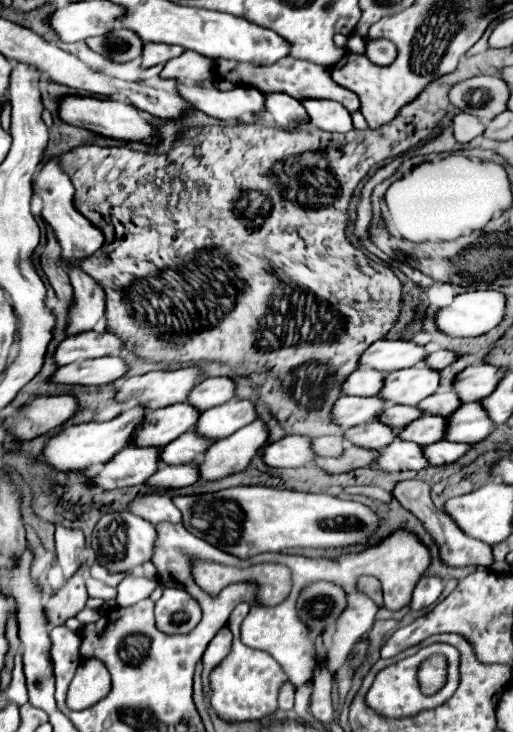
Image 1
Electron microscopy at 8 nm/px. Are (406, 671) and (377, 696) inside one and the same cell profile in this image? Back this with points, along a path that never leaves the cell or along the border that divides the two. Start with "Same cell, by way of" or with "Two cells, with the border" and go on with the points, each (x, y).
Same cell, by way of (395, 683), (375, 694)

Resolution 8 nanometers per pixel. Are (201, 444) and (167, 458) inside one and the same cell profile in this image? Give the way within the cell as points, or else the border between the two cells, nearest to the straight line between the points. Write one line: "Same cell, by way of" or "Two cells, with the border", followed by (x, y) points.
Same cell, by way of (174, 451)

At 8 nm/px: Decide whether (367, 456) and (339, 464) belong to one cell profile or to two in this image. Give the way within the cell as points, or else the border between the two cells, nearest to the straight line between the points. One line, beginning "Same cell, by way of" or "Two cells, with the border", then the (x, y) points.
Same cell, by way of (353, 457)

